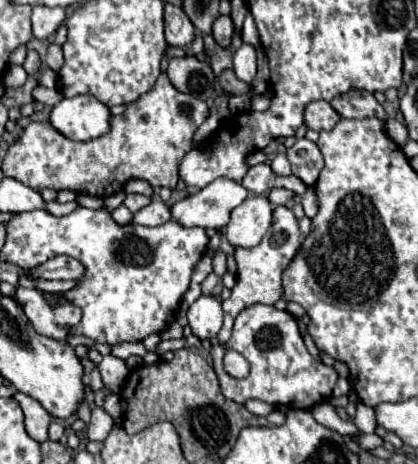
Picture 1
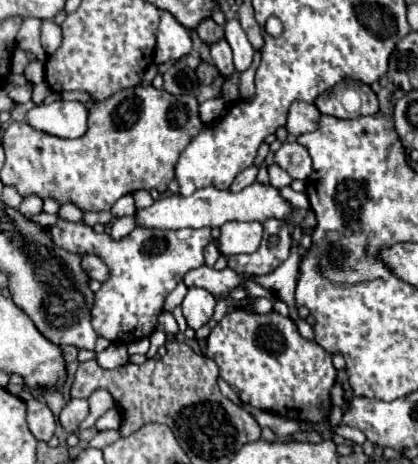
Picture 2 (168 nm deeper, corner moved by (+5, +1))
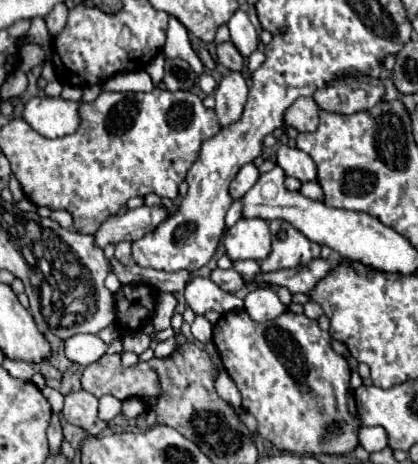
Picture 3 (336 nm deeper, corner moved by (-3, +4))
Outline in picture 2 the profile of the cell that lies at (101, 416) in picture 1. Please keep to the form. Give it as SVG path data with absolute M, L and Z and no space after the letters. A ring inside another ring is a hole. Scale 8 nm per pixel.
M118 408L108 410L108 412L96 422L96 428L98 428L98 430L110 430L110 428L118 428L118 426L120 426L120 410L118 410Z

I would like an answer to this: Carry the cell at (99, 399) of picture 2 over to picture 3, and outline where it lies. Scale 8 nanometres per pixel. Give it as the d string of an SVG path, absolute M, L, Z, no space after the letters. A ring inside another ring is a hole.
M112 395L99 398L98 417L106 422L114 419L121 412L122 402L114 399Z

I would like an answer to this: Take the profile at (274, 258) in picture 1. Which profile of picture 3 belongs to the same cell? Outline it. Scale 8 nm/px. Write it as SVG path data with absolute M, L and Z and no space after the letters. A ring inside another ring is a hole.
M272 221L272 253L260 263L262 271L278 271L306 265L308 261L320 257L320 245L304 237L296 227L286 221Z

